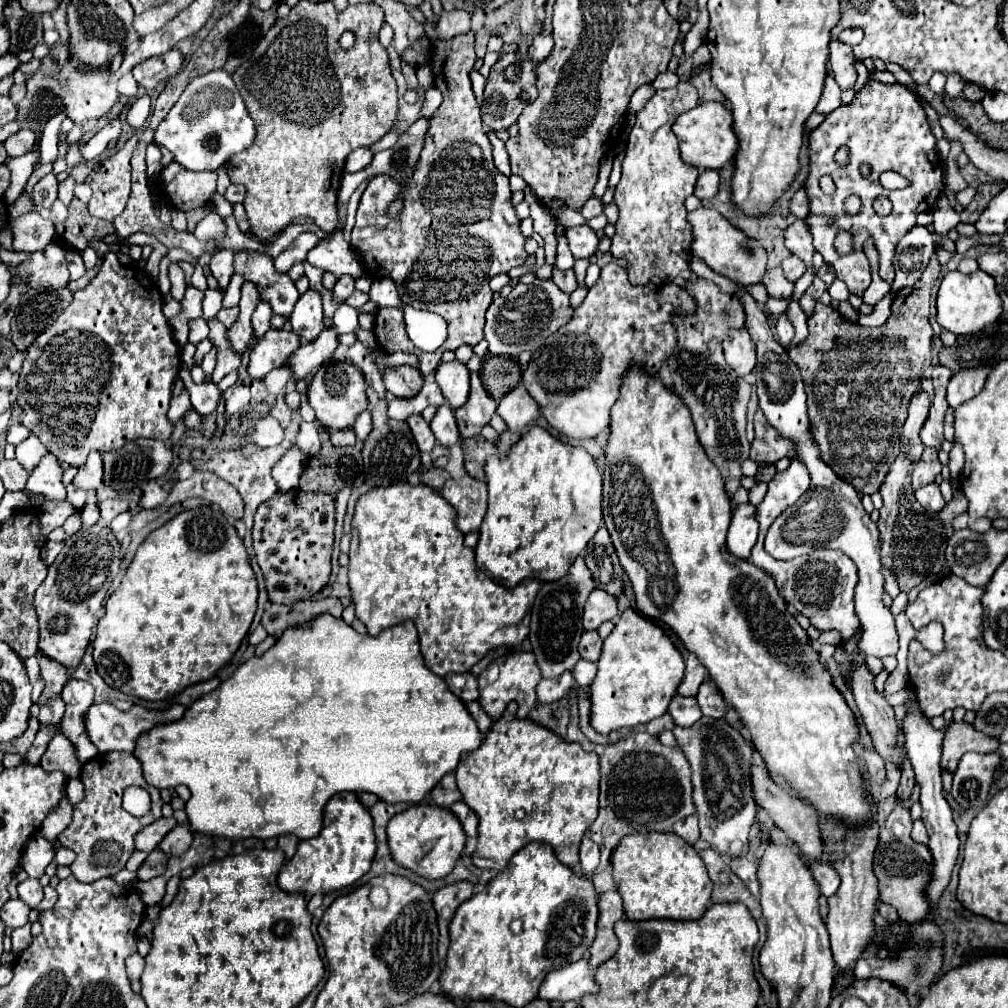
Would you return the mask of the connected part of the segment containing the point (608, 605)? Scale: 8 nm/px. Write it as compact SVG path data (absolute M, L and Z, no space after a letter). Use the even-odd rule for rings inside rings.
M591 591L583 607L583 629L595 631L603 621L609 621L617 615L617 599L605 591Z

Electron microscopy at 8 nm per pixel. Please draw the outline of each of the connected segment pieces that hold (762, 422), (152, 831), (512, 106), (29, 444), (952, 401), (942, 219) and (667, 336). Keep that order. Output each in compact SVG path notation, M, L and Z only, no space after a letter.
M761 411L755 413L755 439L751 443L749 459L765 465L773 465L779 459L789 457L789 441L769 427L765 415Z
M171 817L171 819L157 819L155 823L147 825L143 831L139 831L139 835L135 835L135 849L139 851L145 851L145 853L151 853L153 849L157 849L157 845L161 843L161 839L177 825L177 821Z
M503 53L497 63L491 67L491 75L487 77L485 85L485 99L481 105L481 117L483 123L493 129L507 129L517 121L521 111L537 97L537 87L535 87L537 75L535 75L535 63L519 53Z
M31 435L29 439L25 439L19 447L17 447L17 461L23 465L25 471L33 471L39 461L43 459L43 455L47 455L47 447L35 437Z
M979 367L975 371L959 371L951 377L949 387L947 387L947 403L951 409L957 409L965 401L973 399L981 389L987 379L989 369Z
M945 193L937 199L935 207L933 207L933 227L937 233L937 245L941 245L941 241L947 237L947 233L959 223L959 213L955 209L949 207Z
M607 263L601 269L599 281L589 289L583 305L575 309L571 323L543 341L523 373L523 385L539 403L547 423L559 433L575 439L597 437L601 431L605 431L609 427L609 411L619 397L621 377L629 369L629 363L639 363L647 369L647 373L653 375L659 371L661 361L669 359L671 351L675 349L675 327L671 327L671 313L679 307L683 307L683 311L691 311L691 307L695 307L695 301L685 289L677 287L675 283L663 283L661 287L633 287L629 285L625 267Z

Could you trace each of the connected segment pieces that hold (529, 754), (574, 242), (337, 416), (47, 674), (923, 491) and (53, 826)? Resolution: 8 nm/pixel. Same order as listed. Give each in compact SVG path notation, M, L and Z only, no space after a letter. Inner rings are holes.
M509 703L499 721L491 725L481 747L471 755L463 755L455 771L457 787L463 793L463 803L479 817L479 843L471 855L471 861L479 869L503 871L517 849L539 841L551 845L563 865L575 867L579 863L579 843L583 833L591 827L599 809L599 757L595 753L583 751L577 743L563 741L555 733L535 725L529 719L515 719L515 711L517 705ZM517 809L525 811L523 819L515 819Z
M579 225L579 227L569 227L565 233L569 241L569 249L575 259L589 259L591 255L597 253L599 237L589 225Z
M327 361L323 363L307 387L309 405L315 409L317 421L327 429L349 429L355 417L367 409L367 383L363 373L347 361Z
M37 655L39 665L41 665L41 675L45 679L45 689L39 697L39 705L45 705L49 699L55 699L61 695L63 685L69 681L67 677L67 669L59 667L59 663L51 663L47 659L41 659L43 655Z
M929 483L914 492L915 498L919 501L919 505L927 511L941 511L945 507L945 501L941 497L939 485L937 483Z
M63 791L63 799L61 799L61 807L53 809L51 815L45 817L43 825L41 825L41 831L47 835L47 839L51 839L53 843L57 843L57 837L59 833L71 823L71 813L73 813L73 805L67 797L67 793Z

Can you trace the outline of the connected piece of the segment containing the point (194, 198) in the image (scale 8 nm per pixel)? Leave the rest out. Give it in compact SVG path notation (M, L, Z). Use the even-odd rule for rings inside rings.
M171 161L161 169L161 187L171 199L171 203L181 209L197 209L205 207L211 201L217 183L217 171L187 171L177 161Z

